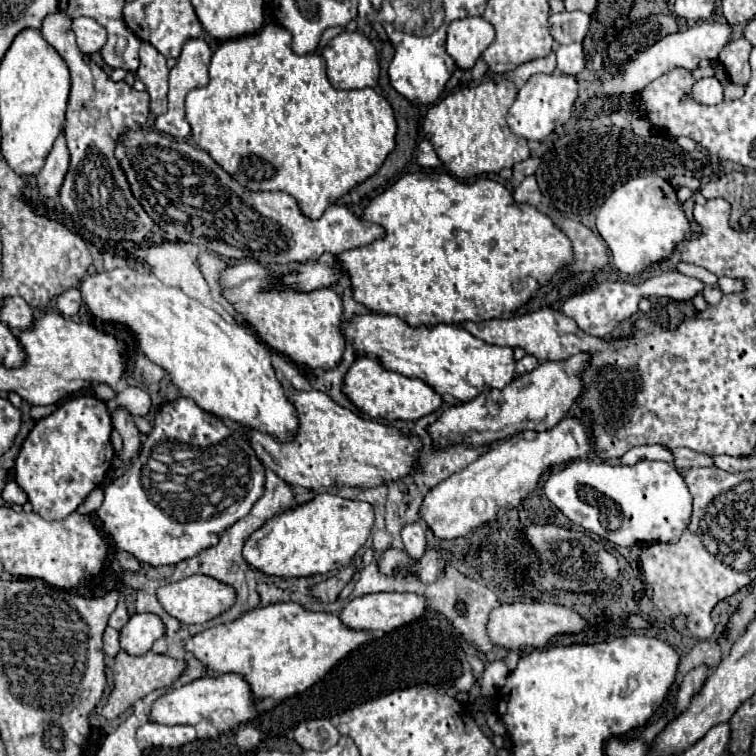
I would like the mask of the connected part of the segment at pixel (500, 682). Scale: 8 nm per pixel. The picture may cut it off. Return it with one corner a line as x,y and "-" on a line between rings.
495,661
495,663
489,663
485,667
485,673
483,673
483,679
481,679
481,695
483,697
491,697
491,695
497,695
497,691
505,685
505,677
507,677
507,667
505,667
505,661

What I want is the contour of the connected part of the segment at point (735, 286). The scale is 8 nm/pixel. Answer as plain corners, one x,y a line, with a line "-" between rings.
719,277
717,285
721,289
721,293
741,293
745,291
745,283
743,279
733,279
733,277

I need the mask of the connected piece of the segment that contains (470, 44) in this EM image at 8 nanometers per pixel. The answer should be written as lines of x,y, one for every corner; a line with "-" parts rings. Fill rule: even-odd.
481,17
453,21
447,33
447,53
459,69
471,69
493,39
495,29

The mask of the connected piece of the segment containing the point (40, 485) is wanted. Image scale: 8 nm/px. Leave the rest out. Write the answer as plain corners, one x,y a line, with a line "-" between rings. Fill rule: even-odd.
85,395
63,403
55,413
35,423
19,451
15,481
27,493
37,515
43,519
65,519
103,481
115,457
109,441
111,429
111,415
105,403

